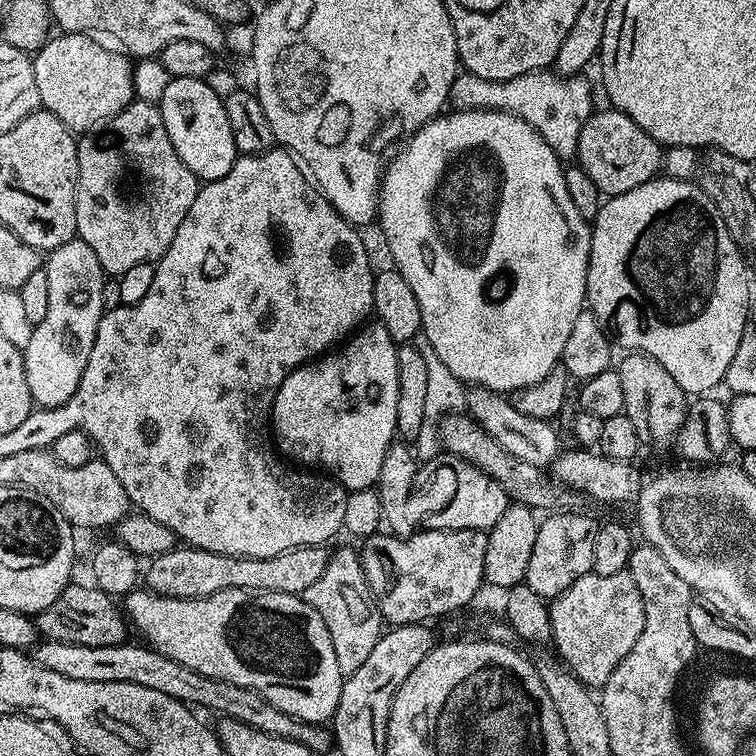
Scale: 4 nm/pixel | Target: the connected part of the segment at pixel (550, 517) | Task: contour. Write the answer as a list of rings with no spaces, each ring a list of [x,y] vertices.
[[[554,512],[545,515],[539,521],[540,529],[538,538],[534,540],[534,554],[530,554],[530,566],[524,575],[524,583],[534,590],[534,594],[545,598],[555,598],[561,596],[578,578],[588,575],[592,571],[594,562],[594,538],[598,527],[598,520],[588,516],[584,512]]]

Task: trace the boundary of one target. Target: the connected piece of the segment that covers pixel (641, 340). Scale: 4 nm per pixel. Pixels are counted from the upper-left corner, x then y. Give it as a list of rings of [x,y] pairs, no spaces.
[[[657,178],[638,186],[634,190],[626,190],[626,194],[618,194],[605,199],[600,206],[600,213],[596,220],[591,221],[592,241],[590,242],[590,262],[588,263],[588,294],[586,304],[594,314],[594,318],[608,322],[608,319],[619,310],[623,304],[633,304],[640,311],[640,324],[628,324],[621,330],[620,336],[624,339],[625,349],[643,352],[645,356],[654,358],[666,366],[670,378],[682,386],[685,394],[708,394],[715,384],[719,385],[726,374],[726,366],[734,358],[734,350],[738,350],[738,342],[742,342],[742,334],[749,327],[748,298],[748,272],[744,269],[742,249],[735,238],[728,233],[726,222],[720,216],[719,210],[710,202],[710,198],[704,192],[699,183],[686,180],[669,180]]]

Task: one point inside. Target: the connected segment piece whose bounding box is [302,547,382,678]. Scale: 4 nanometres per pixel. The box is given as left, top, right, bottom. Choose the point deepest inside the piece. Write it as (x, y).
(343, 597)

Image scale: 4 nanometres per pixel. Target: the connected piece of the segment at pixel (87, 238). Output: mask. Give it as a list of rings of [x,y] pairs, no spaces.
[[[133,99],[118,114],[79,137],[78,182],[76,183],[76,234],[98,254],[98,262],[109,277],[119,278],[130,266],[159,262],[166,254],[182,218],[186,218],[202,184],[178,158],[159,107]]]

